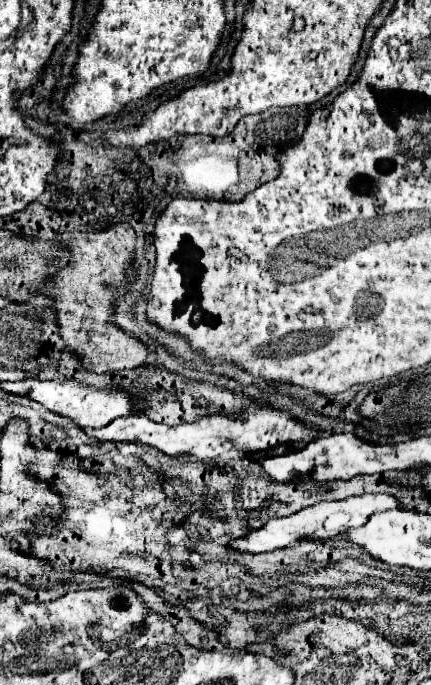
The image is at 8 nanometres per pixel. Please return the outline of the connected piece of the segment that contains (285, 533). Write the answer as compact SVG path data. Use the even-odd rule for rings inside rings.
M364 494L364 496L352 496L346 500L336 500L336 502L318 502L314 506L308 506L296 514L284 516L284 518L272 518L268 520L262 528L252 530L246 536L240 536L238 540L230 542L228 546L238 550L238 552L270 552L270 550L278 550L278 548L286 548L296 544L302 538L318 538L318 540L328 540L334 538L346 530L352 528L360 528L362 524L366 524L366 520L376 514L376 512L384 512L384 510L392 510L396 508L400 502L388 494Z

